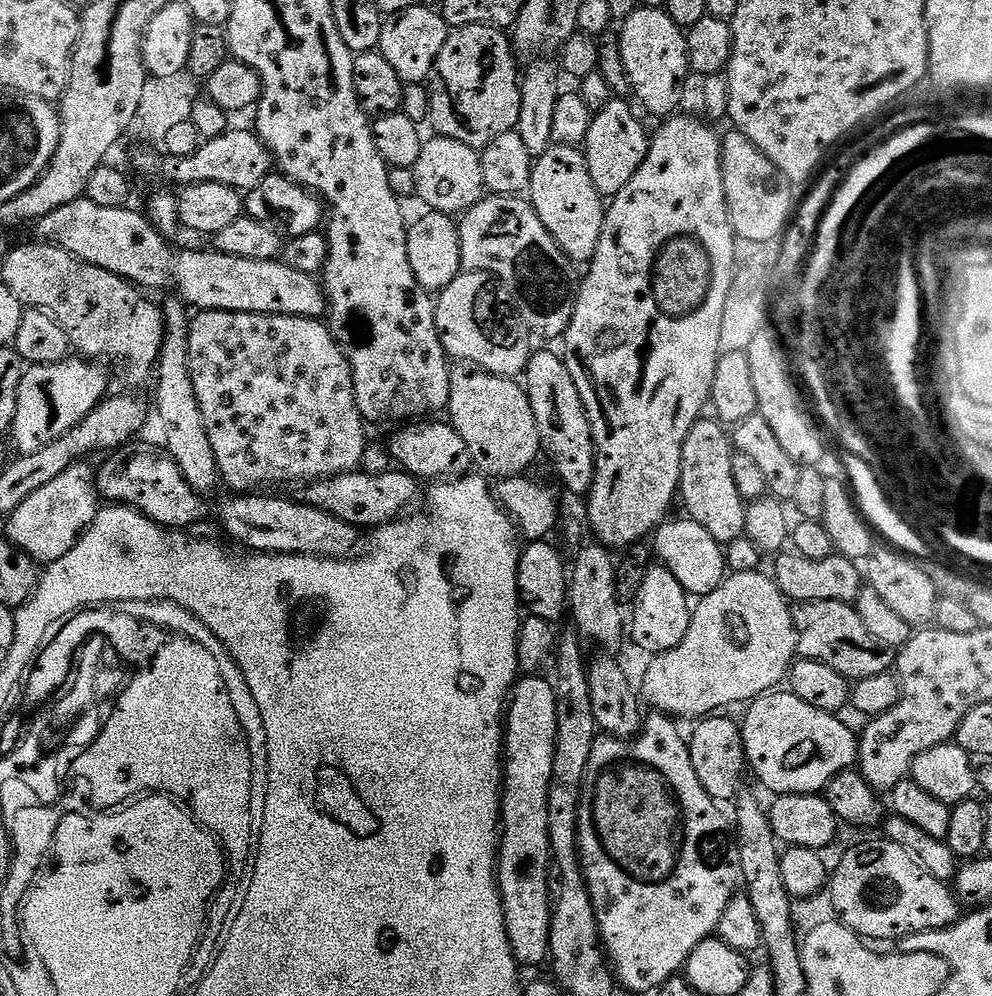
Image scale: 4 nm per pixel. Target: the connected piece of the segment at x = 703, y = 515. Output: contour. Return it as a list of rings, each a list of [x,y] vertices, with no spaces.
[[[708,419],[698,420],[687,436],[683,448],[680,496],[692,520],[704,526],[721,544],[729,544],[745,535],[748,506],[735,478],[736,450],[733,439],[719,421]]]

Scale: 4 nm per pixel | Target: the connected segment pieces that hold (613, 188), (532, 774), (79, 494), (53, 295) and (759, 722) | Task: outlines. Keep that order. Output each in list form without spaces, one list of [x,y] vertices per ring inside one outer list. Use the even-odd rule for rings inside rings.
[[[613,98],[598,114],[593,115],[592,127],[596,129],[591,133],[590,139],[586,144],[586,155],[588,157],[588,169],[594,178],[594,184],[601,196],[605,198],[615,198],[619,196],[620,191],[627,187],[639,170],[644,165],[644,160],[648,157],[650,147],[650,132],[644,129],[642,121],[636,117],[634,109],[628,105],[629,101],[624,98]]]
[[[527,677],[521,679],[519,684],[516,686],[513,696],[510,700],[510,709],[506,714],[506,781],[502,786],[502,833],[506,835],[508,844],[506,844],[506,866],[504,866],[504,890],[508,892],[508,908],[510,910],[509,918],[505,919],[508,928],[508,940],[511,942],[512,952],[516,956],[516,961],[523,967],[527,966],[538,966],[545,962],[551,957],[551,940],[552,940],[552,916],[548,913],[548,904],[546,904],[546,886],[544,886],[544,864],[546,864],[546,850],[544,850],[544,838],[543,836],[548,832],[548,790],[552,787],[552,770],[554,762],[556,761],[556,729],[558,727],[558,696],[556,700],[556,694],[549,685],[550,682],[544,678]],[[524,860],[528,860],[528,866],[532,862],[532,866],[538,866],[534,870],[518,870],[518,866],[522,866]],[[510,874],[524,874],[524,878],[510,878]]]
[[[78,462],[67,468],[55,480],[30,494],[18,510],[9,515],[6,535],[21,552],[27,553],[38,564],[49,565],[61,560],[96,521],[102,506],[96,486],[97,473]]]
[[[51,242],[24,244],[21,248],[13,247],[2,263],[4,277],[2,283],[14,292],[24,304],[25,309],[40,309],[48,313],[64,328],[71,347],[81,357],[92,362],[104,360],[125,360],[132,364],[132,376],[144,380],[148,371],[160,363],[164,340],[164,309],[159,303],[147,300],[137,285],[131,280],[123,280],[110,270],[102,270],[93,264],[87,264],[79,256],[72,255],[65,248],[57,248]]]
[[[776,690],[765,694],[747,705],[748,717],[742,720],[742,731],[746,737],[746,751],[751,771],[772,791],[772,794],[793,796],[794,794],[820,794],[836,776],[849,771],[858,760],[858,736],[840,721],[839,715],[823,712],[810,706],[791,691]]]

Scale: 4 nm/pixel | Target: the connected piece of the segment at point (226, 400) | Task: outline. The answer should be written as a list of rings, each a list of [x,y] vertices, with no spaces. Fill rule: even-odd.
[[[204,312],[197,315],[191,325],[191,347],[194,349],[194,373],[197,400],[204,414],[210,444],[216,450],[217,466],[223,483],[228,483],[233,493],[252,494],[264,490],[267,484],[296,484],[299,480],[313,482],[327,480],[341,472],[351,472],[361,467],[366,453],[364,428],[366,421],[356,404],[356,383],[351,365],[343,348],[336,343],[331,327],[327,323],[307,316],[263,316],[257,312]]]

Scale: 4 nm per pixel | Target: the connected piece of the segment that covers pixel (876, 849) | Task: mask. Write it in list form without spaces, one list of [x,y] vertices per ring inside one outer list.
[[[886,838],[845,858],[836,904],[840,907],[842,923],[868,942],[900,942],[905,936],[951,928],[962,916],[962,905],[955,891],[945,881],[934,878],[934,874],[927,872],[902,846],[891,844]]]

